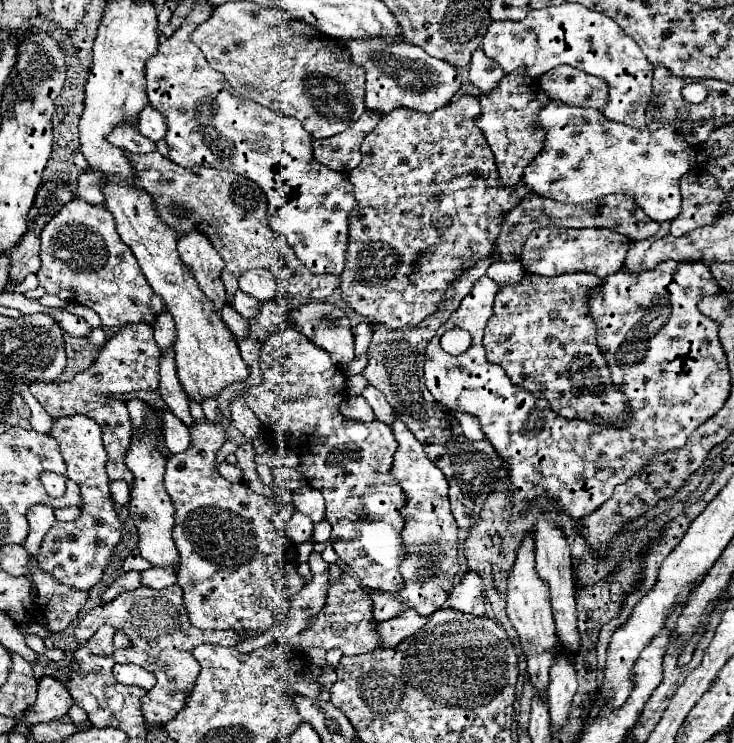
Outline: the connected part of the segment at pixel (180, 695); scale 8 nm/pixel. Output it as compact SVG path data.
M176 583L160 591L142 585L134 591L120 593L114 601L106 603L104 607L90 609L74 629L76 643L90 639L96 633L96 629L104 623L110 623L118 631L126 631L126 635L132 641L132 647L128 651L120 651L120 649L114 651L114 661L116 663L136 663L152 671L158 679L156 685L142 697L142 711L144 711L144 719L148 727L166 725L186 705L186 699L190 697L190 691L200 673L200 665L192 657L194 647L202 643L234 647L242 641L242 637L232 629L202 631L194 627L188 619L188 611L184 609L184 603L182 603L182 591Z

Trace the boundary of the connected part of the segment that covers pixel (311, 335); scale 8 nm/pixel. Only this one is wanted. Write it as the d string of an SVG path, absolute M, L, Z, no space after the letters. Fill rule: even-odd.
M330 303L298 305L290 311L292 325L314 345L330 353L334 365L344 369L354 355L354 339L348 317Z

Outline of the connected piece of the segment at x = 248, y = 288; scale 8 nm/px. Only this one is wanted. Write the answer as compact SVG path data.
M252 269L240 277L240 289L258 301L272 301L278 291L276 277L266 269Z

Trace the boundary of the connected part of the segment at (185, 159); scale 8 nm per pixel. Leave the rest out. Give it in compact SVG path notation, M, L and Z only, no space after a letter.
M194 3L184 23L158 45L156 55L152 55L146 63L146 93L150 105L156 107L168 125L168 133L164 141L168 143L168 159L180 167L214 167L244 175L258 183L268 199L266 219L270 227L284 235L294 249L296 257L312 271L312 273L334 273L342 275L344 255L348 245L348 211L356 207L352 195L352 183L344 173L332 171L326 165L318 163L312 155L312 137L304 131L302 123L292 117L276 115L272 109L262 107L254 101L244 99L234 93L224 79L222 73L214 71L202 51L190 41L196 25L204 23L212 15L212 7Z

